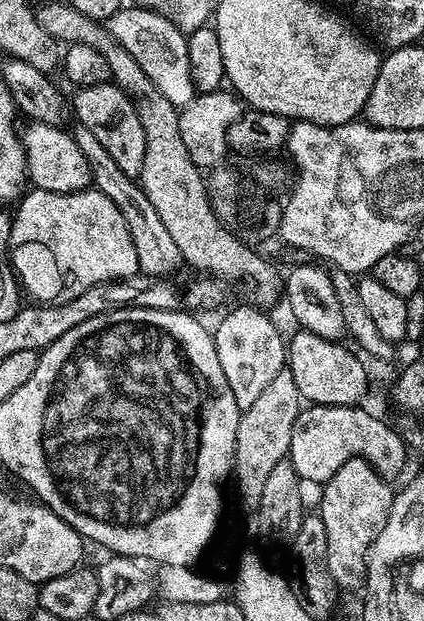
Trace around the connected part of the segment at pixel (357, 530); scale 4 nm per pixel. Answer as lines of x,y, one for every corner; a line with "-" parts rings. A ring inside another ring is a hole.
361,458
349,459
322,487
323,499
319,502
317,517
325,524
325,533
329,539
329,548
327,549
329,572
340,591
346,593
347,591
362,591
366,587
368,578
367,553
373,544
373,540
378,536
379,530
385,528
385,524
389,520
391,505
396,496
396,491
391,490
391,488
393,488
392,483
379,476
378,472
365,459

